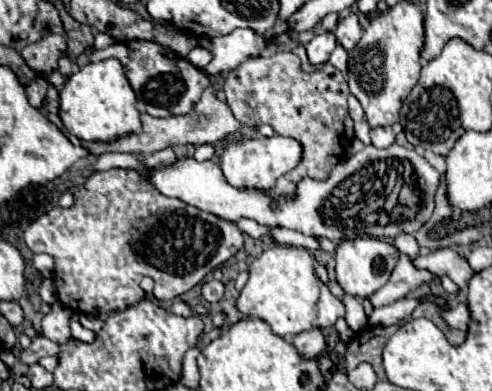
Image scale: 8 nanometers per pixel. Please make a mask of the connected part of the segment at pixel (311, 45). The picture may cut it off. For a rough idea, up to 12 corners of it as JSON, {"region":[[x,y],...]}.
{"region":[[333,33],[315,35],[307,45],[311,65],[323,65],[335,49]]}

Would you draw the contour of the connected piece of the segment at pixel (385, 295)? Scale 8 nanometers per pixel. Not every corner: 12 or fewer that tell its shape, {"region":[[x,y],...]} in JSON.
{"region":[[407,255],[391,279],[369,297],[373,307],[391,305],[435,275],[413,267]]}

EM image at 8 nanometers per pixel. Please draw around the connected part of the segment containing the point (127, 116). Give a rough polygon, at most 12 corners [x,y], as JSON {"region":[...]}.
{"region":[[117,59],[79,67],[59,93],[83,141],[141,131]]}

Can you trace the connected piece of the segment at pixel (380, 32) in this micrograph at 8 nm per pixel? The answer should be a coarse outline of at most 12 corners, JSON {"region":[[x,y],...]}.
{"region":[[375,13],[349,53],[371,129],[395,125],[421,71],[423,13]]}

